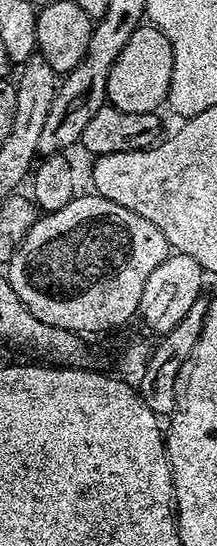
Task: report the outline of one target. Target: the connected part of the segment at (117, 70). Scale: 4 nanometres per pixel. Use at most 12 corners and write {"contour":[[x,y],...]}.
{"contour":[[137,25],[107,76],[110,105],[164,108],[173,47]]}

